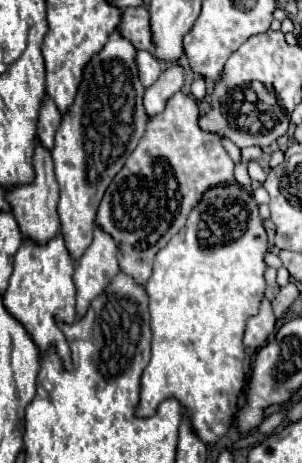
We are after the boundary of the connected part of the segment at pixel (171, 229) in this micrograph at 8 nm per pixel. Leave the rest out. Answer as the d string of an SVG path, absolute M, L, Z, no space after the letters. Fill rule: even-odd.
M177 92L169 98L165 110L151 118L147 124L147 130L139 142L139 146L131 152L121 172L113 178L109 184L99 210L97 210L97 226L111 234L119 248L119 270L123 274L129 274L139 286L145 286L151 276L151 266L155 254L185 226L187 214L199 204L199 198L211 188L211 186L231 186L235 184L233 176L233 160L229 158L227 150L221 144L221 138L217 134L203 132L199 128L199 106L193 100L193 96L187 96L183 92Z

